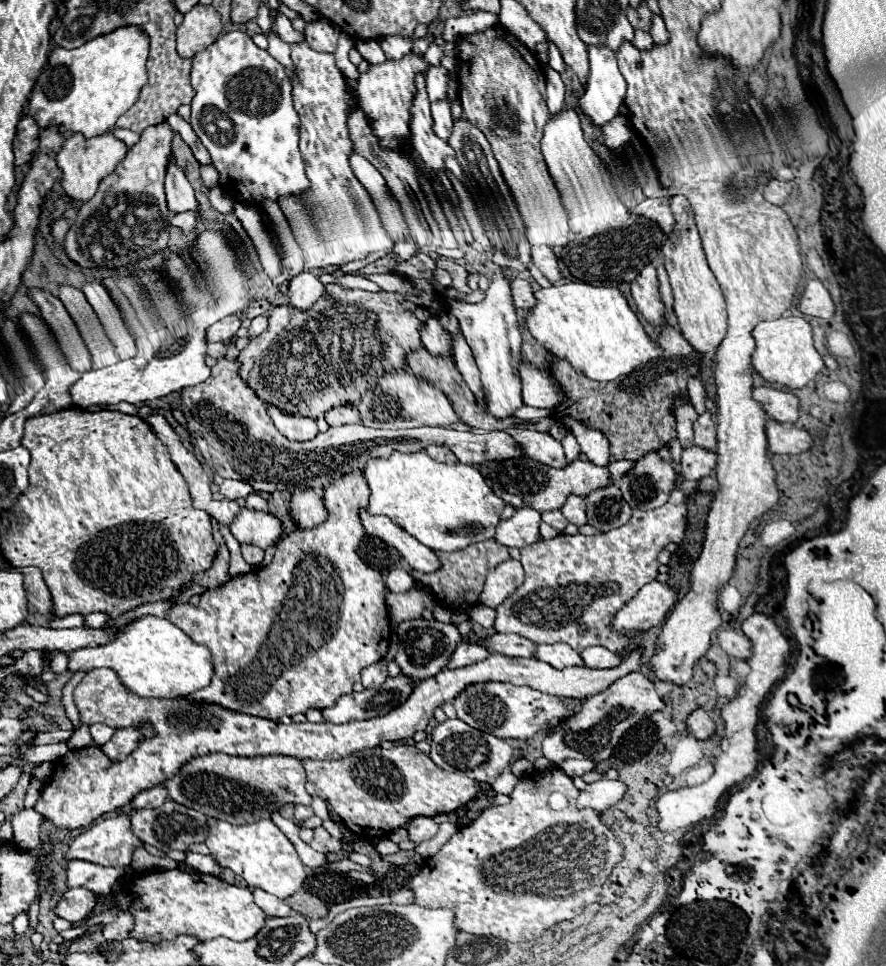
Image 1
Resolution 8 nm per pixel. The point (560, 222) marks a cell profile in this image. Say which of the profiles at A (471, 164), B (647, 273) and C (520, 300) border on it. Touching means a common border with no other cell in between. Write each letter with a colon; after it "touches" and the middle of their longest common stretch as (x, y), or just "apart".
A: touches (502, 174)
B: apart
C: apart

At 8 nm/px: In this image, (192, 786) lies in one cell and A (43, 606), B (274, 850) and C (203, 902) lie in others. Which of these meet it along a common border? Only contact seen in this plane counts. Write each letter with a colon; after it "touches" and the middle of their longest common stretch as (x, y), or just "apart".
A: apart
B: touches (238, 824)
C: apart

